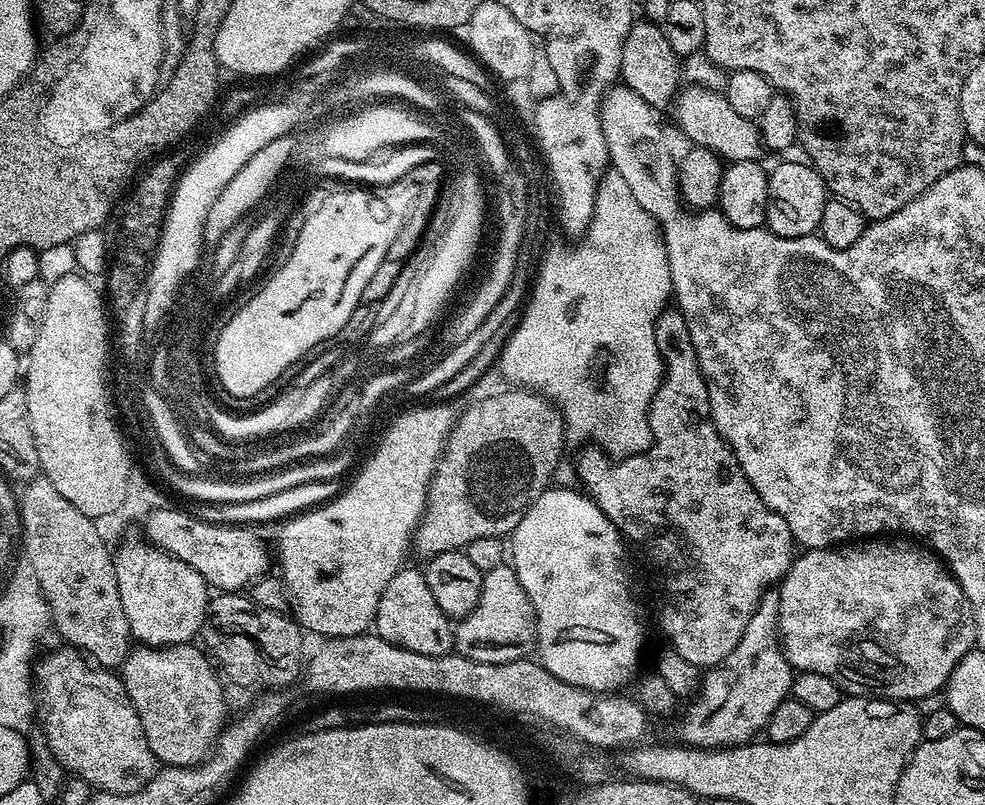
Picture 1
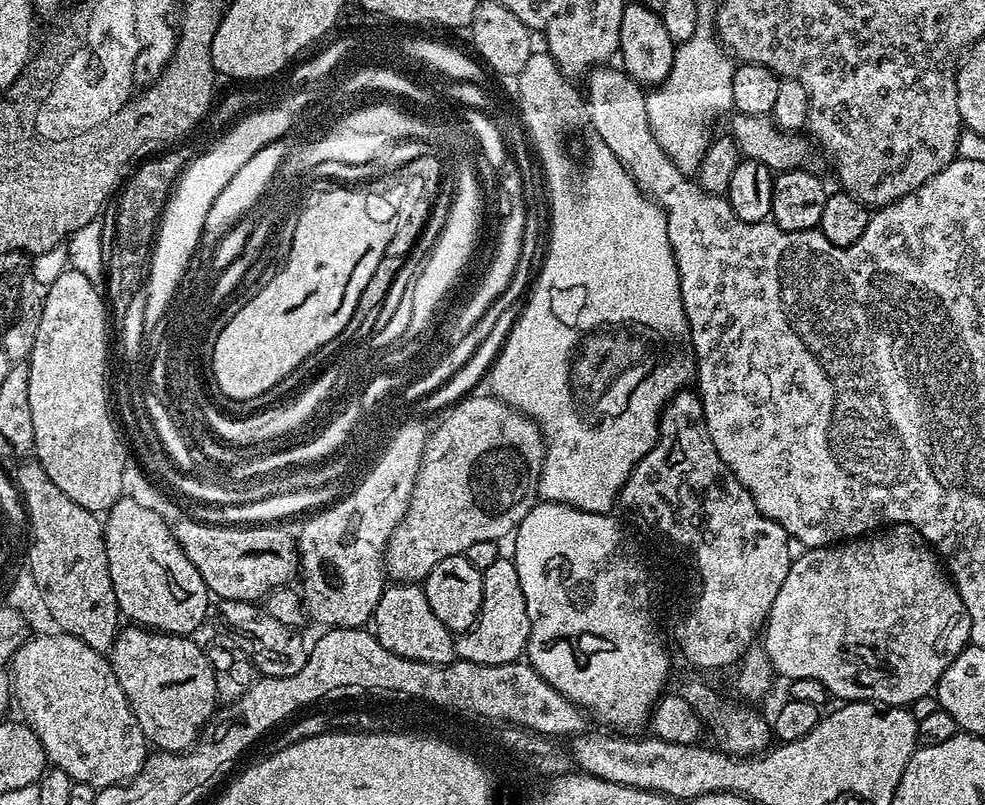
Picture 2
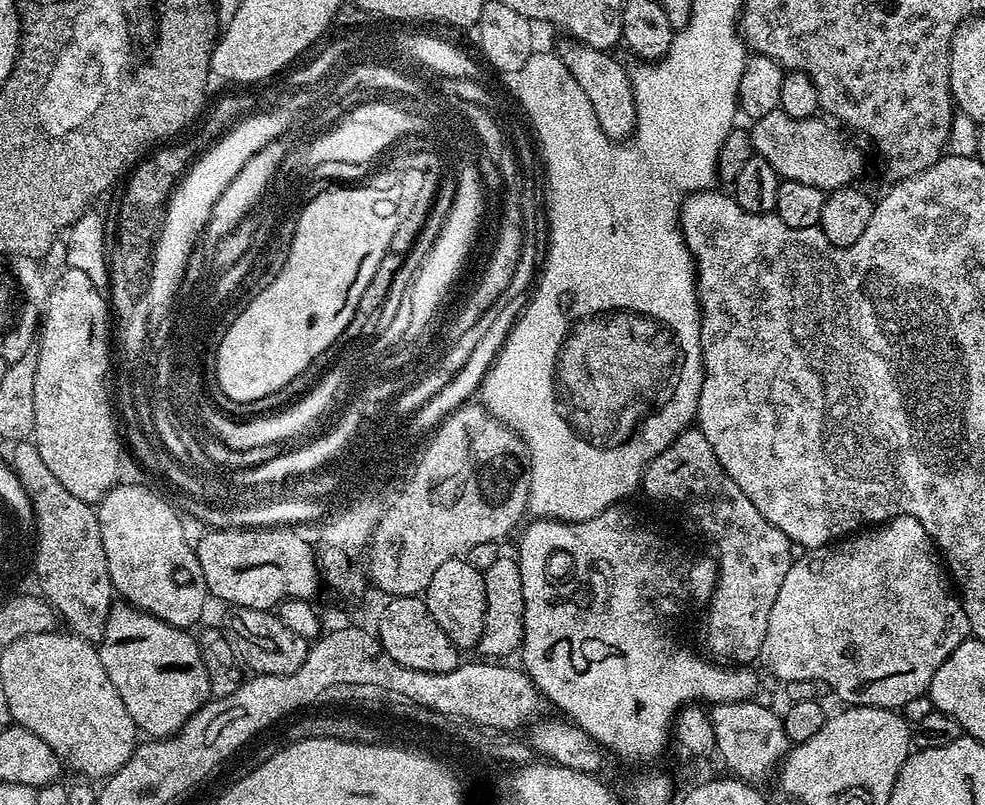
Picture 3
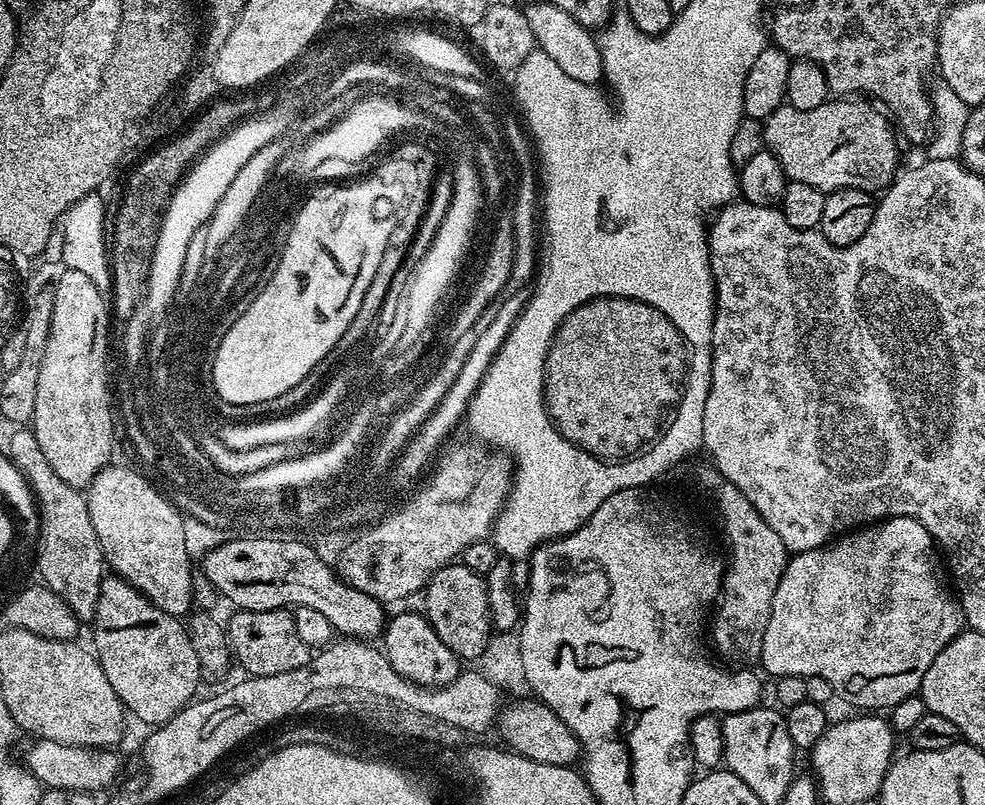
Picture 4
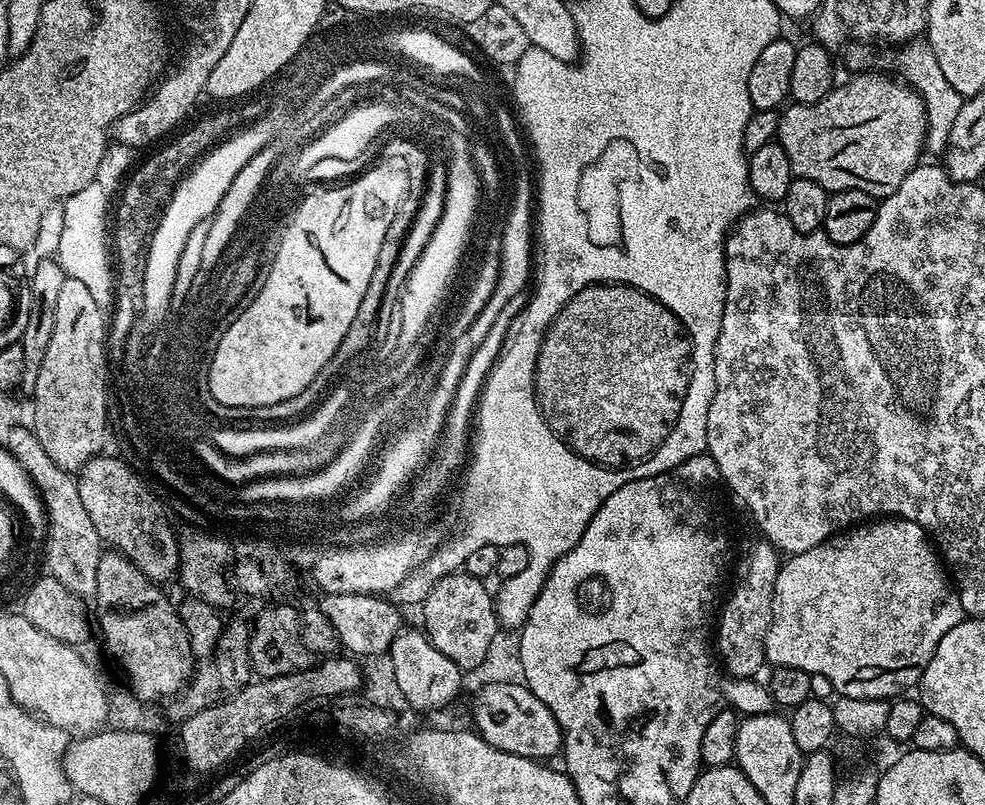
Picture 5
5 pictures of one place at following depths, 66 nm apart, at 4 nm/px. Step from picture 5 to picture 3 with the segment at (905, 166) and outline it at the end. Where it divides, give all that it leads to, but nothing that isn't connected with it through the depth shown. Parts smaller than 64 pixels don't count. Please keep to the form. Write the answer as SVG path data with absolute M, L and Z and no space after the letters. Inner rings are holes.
M779 107L755 120L750 133L755 155L766 158L766 162L774 166L781 180L818 186L827 194L836 188L846 188L859 181L856 179L864 172L864 156L843 136L845 133L839 127L833 126L827 119L820 119L819 115L790 118L790 114L786 114Z

